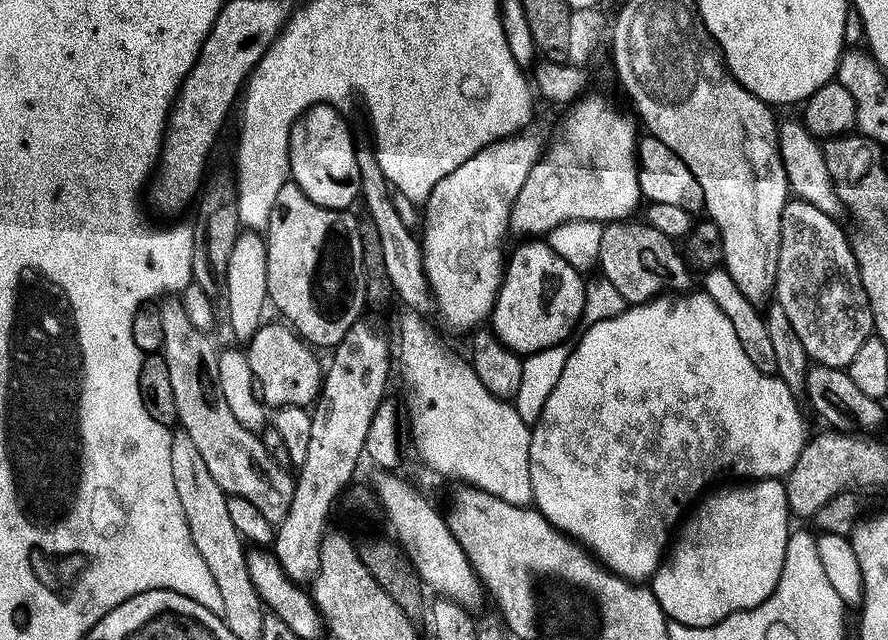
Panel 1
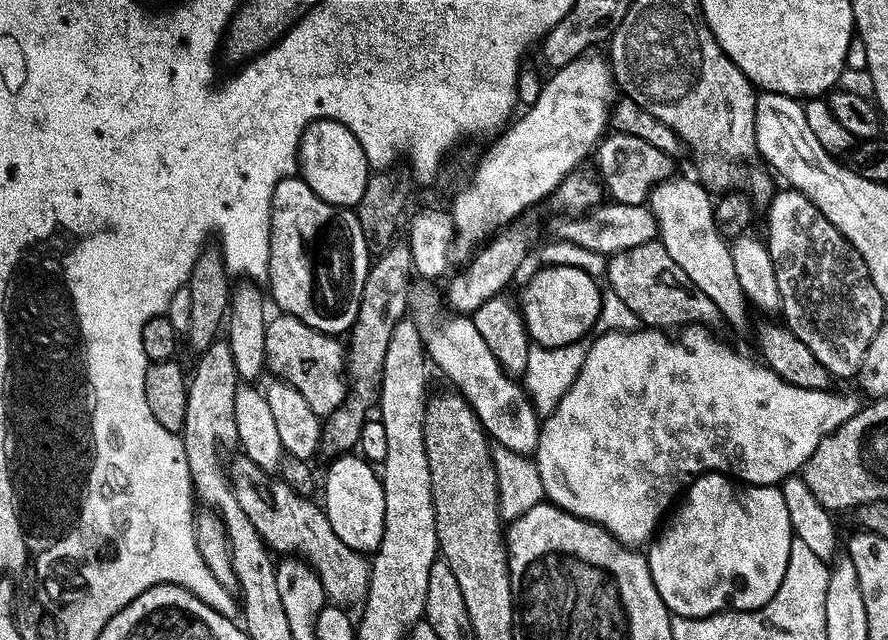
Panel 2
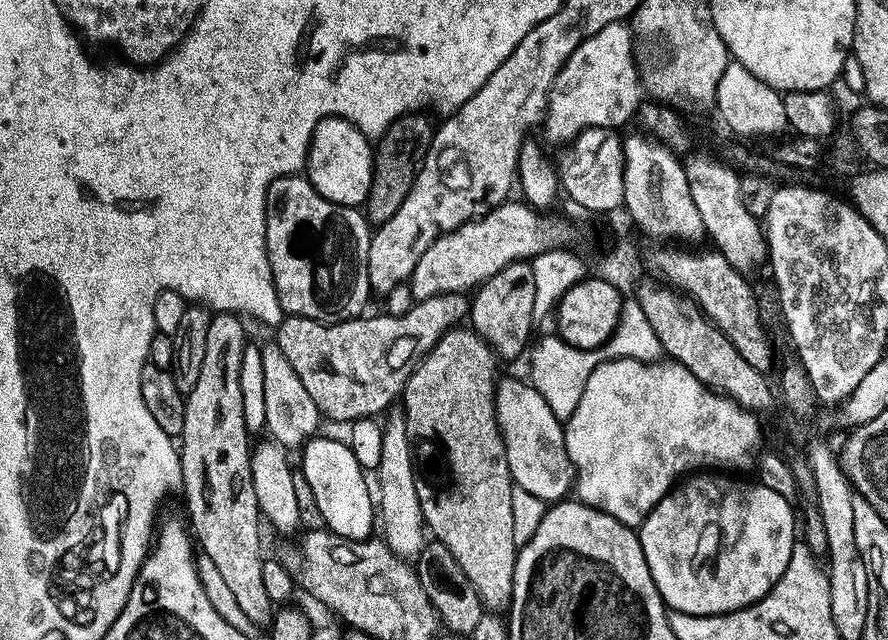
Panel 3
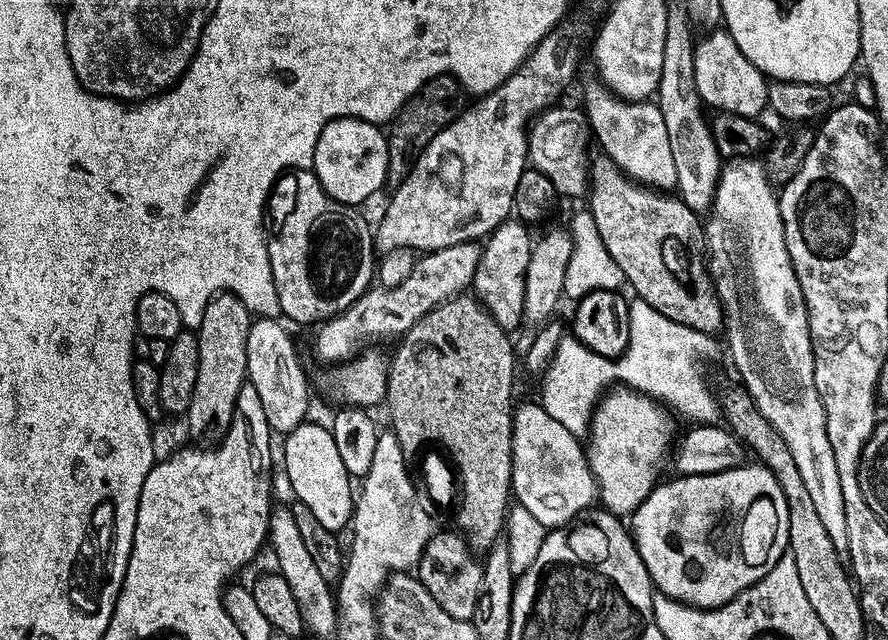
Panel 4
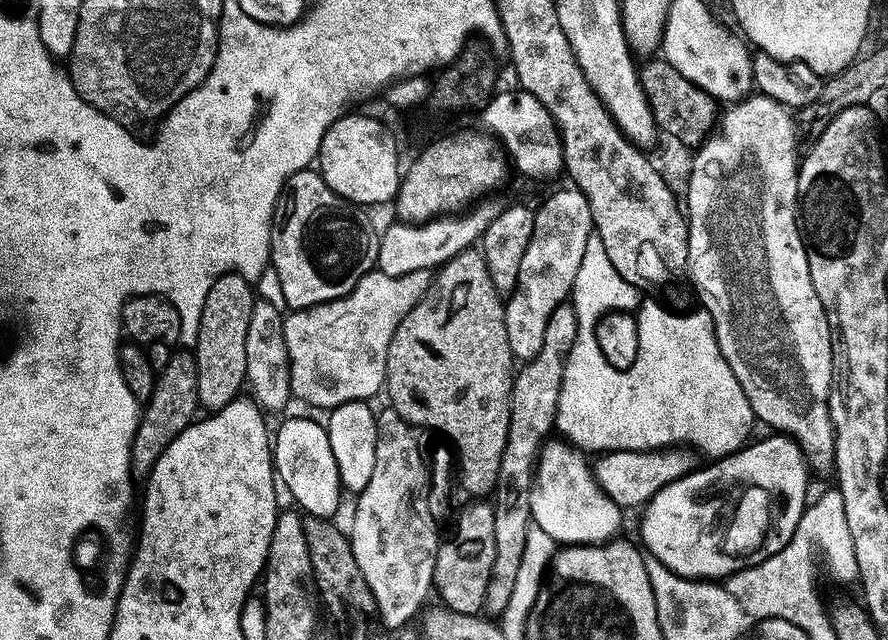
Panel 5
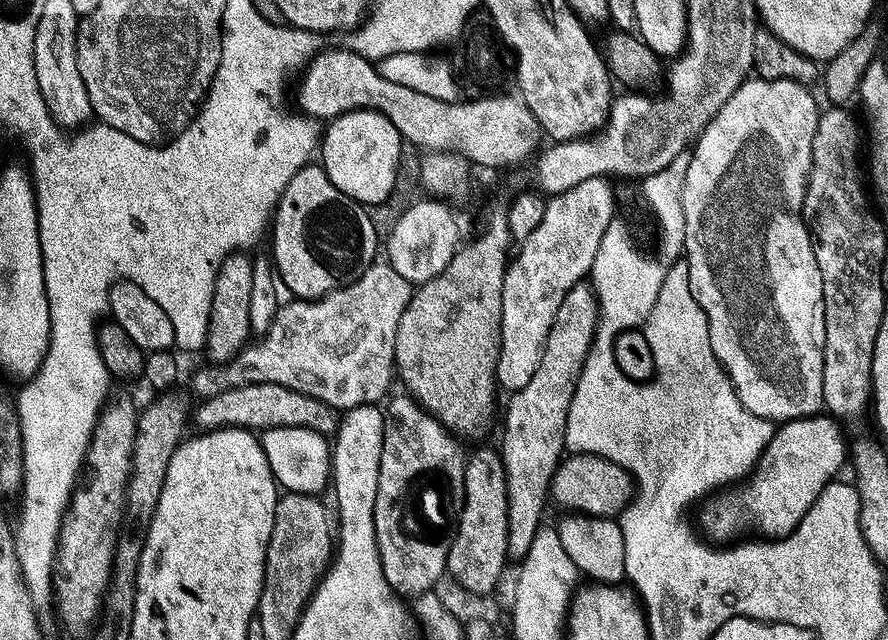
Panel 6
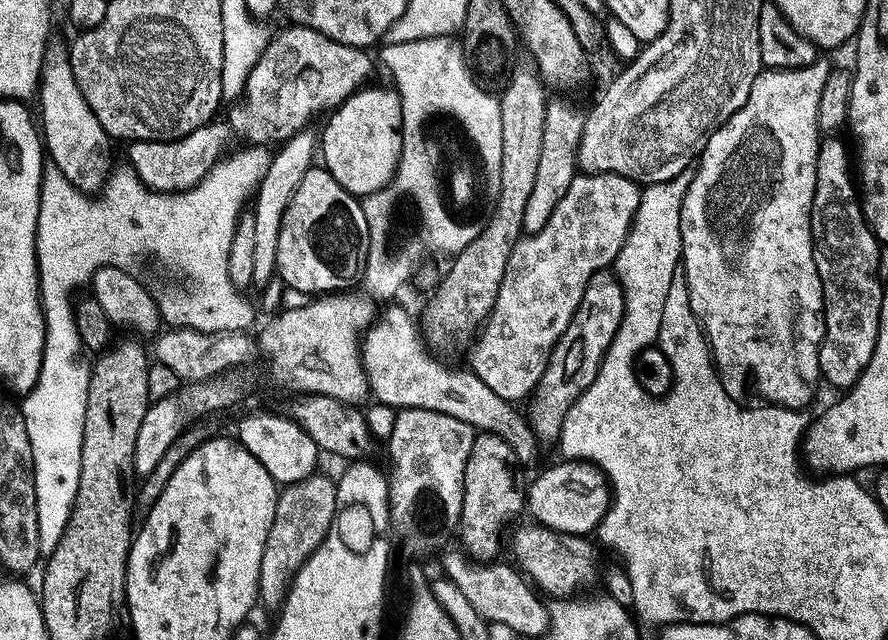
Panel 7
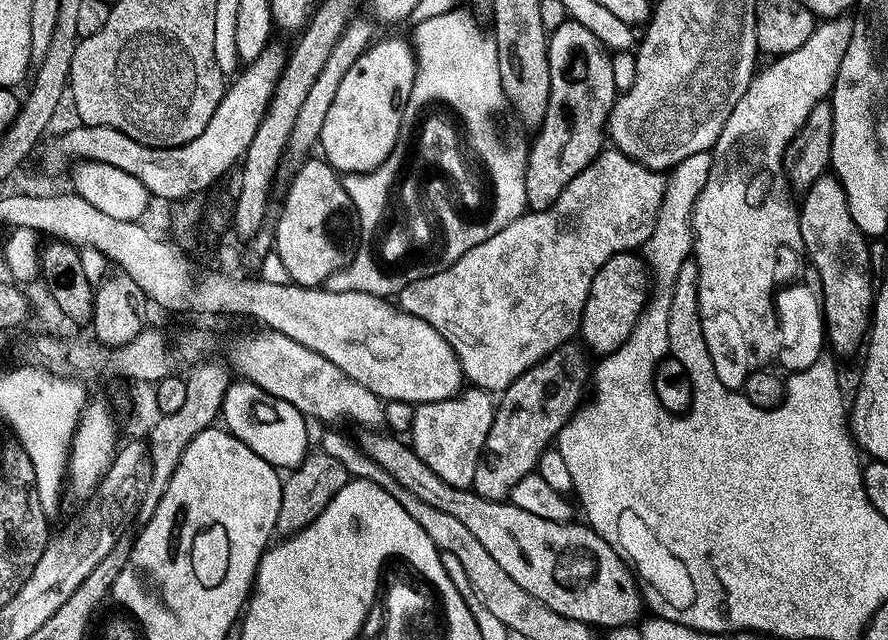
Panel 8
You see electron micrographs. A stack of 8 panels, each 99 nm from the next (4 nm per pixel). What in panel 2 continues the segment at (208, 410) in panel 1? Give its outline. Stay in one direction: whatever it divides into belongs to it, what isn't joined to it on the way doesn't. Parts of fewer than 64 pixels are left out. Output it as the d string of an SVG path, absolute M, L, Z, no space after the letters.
M240 458L236 465L231 465L230 476L232 489L238 498L238 504L246 513L246 518L254 522L260 539L268 545L273 553L295 554L305 560L315 570L324 587L325 597L333 605L359 605L368 594L368 577L370 560L363 552L356 552L331 529L330 522L325 520L323 511L304 512L305 497L298 496L292 488L280 478L275 480L254 462Z

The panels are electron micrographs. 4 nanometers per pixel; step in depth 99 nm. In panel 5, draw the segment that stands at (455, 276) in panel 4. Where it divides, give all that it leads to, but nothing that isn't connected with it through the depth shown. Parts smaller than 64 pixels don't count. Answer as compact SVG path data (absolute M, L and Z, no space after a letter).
M379 270L367 272L346 294L329 304L315 304L309 308L297 308L284 317L286 352L289 355L289 386L296 400L305 400L312 408L331 410L346 402L371 401L371 396L381 395L386 378L386 350L390 350L390 338L398 330L398 322L414 310L414 306L426 294L430 283L429 270L414 270L414 274L386 274Z

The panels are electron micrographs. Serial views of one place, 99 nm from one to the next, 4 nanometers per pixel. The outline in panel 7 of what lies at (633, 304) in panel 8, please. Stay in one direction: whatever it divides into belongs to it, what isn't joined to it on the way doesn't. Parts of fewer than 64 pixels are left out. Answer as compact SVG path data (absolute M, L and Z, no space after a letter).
M615 271L595 272L590 282L586 282L582 302L578 302L578 310L574 310L570 326L566 326L562 338L548 353L548 364L537 385L536 397L531 401L532 411L527 411L528 424L538 441L559 441L566 414L571 410L572 403L595 382L600 364L614 342L623 316L623 286Z

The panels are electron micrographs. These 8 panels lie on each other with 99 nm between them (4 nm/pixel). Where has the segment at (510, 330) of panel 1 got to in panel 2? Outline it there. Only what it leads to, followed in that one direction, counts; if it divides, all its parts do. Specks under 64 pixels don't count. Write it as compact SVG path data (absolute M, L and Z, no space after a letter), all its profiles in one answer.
M547 266L537 267L537 272L524 284L524 289L518 295L518 307L524 325L528 331L528 338L532 344L541 344L544 348L561 348L567 344L578 344L585 339L584 335L591 333L596 319L600 313L600 307L604 301L602 288L599 288L597 277L591 276L570 266Z

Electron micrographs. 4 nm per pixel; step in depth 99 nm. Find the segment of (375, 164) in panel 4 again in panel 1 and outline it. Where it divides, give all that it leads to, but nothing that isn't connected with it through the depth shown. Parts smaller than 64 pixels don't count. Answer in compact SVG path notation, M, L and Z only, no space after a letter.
M313 104L299 120L292 126L292 133L288 139L288 166L291 179L304 191L306 198L310 198L318 206L348 210L352 203L360 196L358 165L355 162L357 141L352 141L352 132L348 124L339 116L337 109L330 104Z

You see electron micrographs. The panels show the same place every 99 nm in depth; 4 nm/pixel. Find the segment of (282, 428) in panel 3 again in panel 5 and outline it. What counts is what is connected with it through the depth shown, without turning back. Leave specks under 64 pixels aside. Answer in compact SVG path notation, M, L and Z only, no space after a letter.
M257 299L251 311L249 331L246 333L246 368L248 384L254 393L253 399L267 413L284 409L292 400L289 386L289 355L286 352L283 311L270 302Z

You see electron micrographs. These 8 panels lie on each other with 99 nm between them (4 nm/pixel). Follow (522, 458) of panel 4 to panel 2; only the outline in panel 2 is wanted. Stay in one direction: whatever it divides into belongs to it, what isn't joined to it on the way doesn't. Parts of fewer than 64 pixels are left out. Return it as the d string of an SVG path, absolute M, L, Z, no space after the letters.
M420 278L408 290L410 318L418 327L429 361L454 384L459 395L471 405L484 431L499 447L531 455L540 437L541 421L527 389L504 371L470 316L458 314L442 321L439 311L444 308L444 300L436 286L433 281Z

